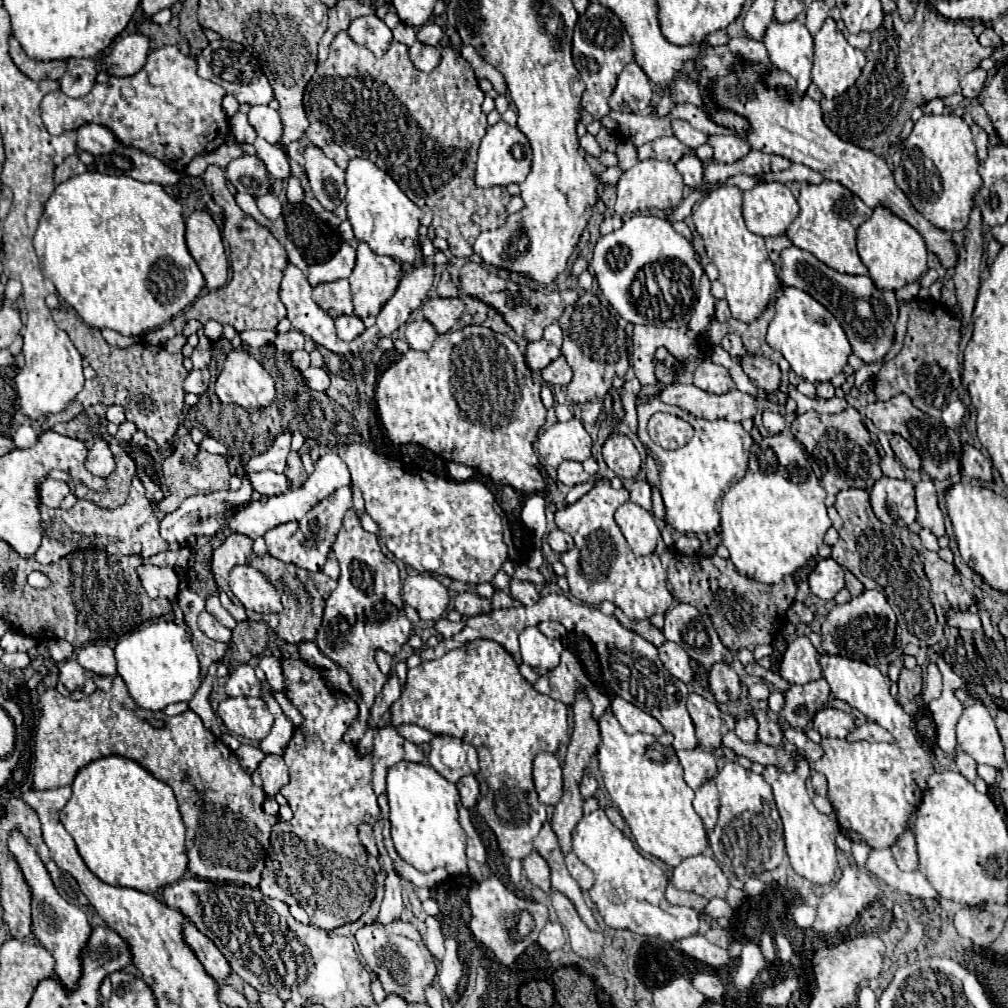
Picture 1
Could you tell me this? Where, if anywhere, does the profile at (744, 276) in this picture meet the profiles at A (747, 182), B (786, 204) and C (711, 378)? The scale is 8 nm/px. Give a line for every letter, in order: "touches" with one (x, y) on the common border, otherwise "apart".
A: touches (734, 185)
B: touches (744, 220)
C: apart

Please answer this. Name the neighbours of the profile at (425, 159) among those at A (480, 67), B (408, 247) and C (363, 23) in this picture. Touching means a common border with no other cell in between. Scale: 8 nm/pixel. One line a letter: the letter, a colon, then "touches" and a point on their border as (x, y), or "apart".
A: touches (468, 63)
B: touches (381, 168)
C: touches (367, 47)

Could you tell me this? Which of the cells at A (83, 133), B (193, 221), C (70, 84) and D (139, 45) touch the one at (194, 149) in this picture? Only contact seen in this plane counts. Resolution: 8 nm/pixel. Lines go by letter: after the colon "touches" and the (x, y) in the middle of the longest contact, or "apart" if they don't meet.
A: touches (102, 125)
B: apart
C: touches (75, 97)
D: touches (135, 73)

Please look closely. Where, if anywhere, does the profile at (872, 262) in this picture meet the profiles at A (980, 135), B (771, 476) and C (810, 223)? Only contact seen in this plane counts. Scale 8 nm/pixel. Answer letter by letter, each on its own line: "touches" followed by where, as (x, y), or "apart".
A: apart
B: apart
C: touches (856, 246)

